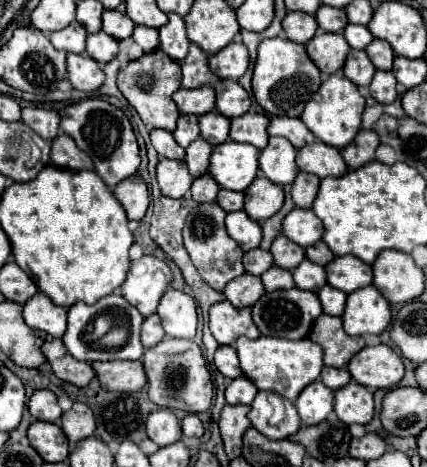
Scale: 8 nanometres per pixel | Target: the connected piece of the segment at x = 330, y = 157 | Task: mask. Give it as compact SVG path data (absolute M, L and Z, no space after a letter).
M316 141L312 145L304 145L296 151L296 165L304 173L318 175L320 179L332 177L332 175L344 175L348 171L344 159L340 157L340 151L336 147L330 147L322 141Z

